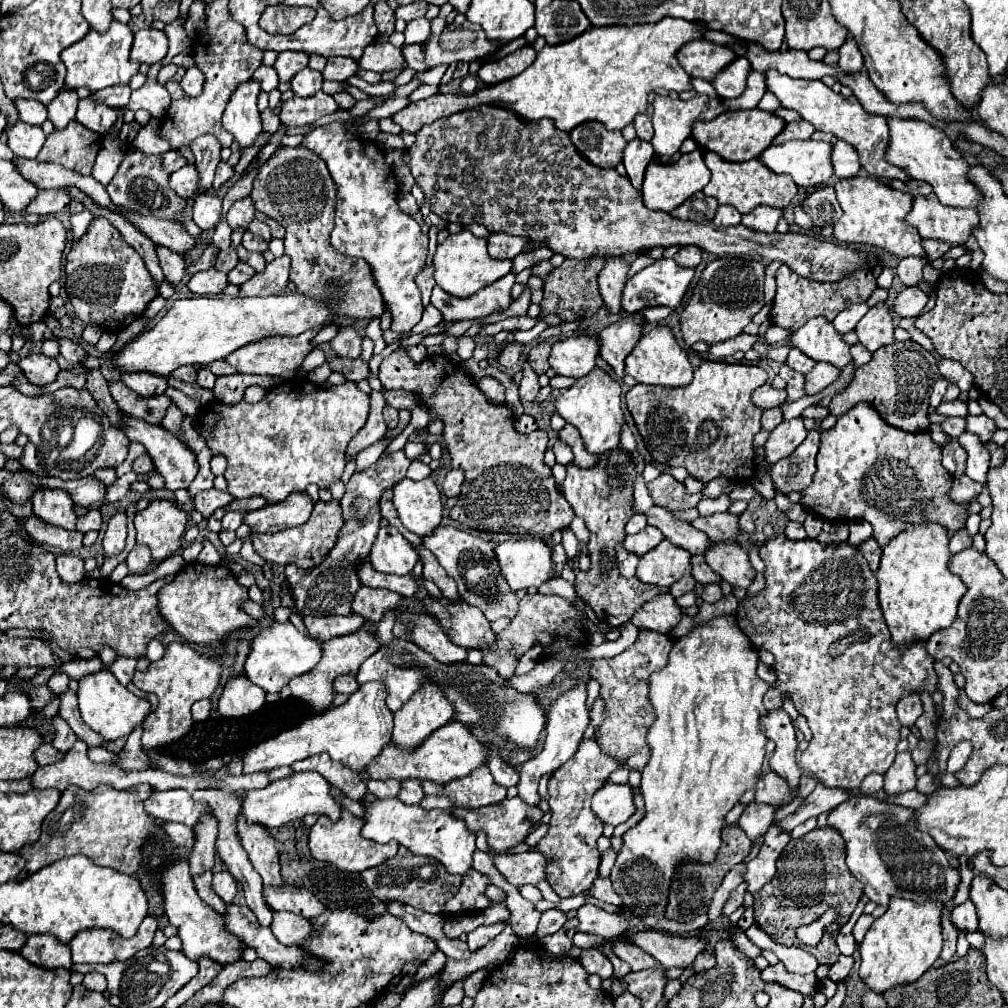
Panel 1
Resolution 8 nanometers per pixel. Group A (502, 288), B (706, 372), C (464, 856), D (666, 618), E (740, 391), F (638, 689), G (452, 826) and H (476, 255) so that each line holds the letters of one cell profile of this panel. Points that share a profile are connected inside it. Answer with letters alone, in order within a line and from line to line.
A
B E
C G
D
F
H

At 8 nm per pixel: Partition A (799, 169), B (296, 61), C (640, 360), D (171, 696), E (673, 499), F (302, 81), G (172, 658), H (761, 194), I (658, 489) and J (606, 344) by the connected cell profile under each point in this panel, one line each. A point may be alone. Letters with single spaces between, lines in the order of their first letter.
A
B
C
D G
E I
F
H
J

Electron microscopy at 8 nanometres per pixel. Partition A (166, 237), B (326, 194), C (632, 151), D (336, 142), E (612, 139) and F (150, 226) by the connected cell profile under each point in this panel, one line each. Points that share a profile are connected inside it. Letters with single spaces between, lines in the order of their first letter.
A F
B
C
D
E

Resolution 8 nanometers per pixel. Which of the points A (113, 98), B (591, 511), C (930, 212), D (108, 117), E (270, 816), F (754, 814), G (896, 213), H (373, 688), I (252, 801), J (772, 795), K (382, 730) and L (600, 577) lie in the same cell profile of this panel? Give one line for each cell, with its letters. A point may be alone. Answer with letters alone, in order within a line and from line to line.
A
B L
C
D
E I
F
G
H K
J

